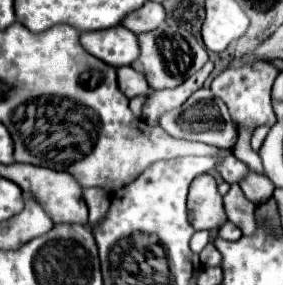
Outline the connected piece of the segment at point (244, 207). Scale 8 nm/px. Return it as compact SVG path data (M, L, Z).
M231 184L229 192L223 196L223 206L225 206L227 220L233 222L235 226L239 226L243 236L255 234L255 230L257 230L255 216L253 216L255 204L245 198L245 194L239 188L239 184Z

